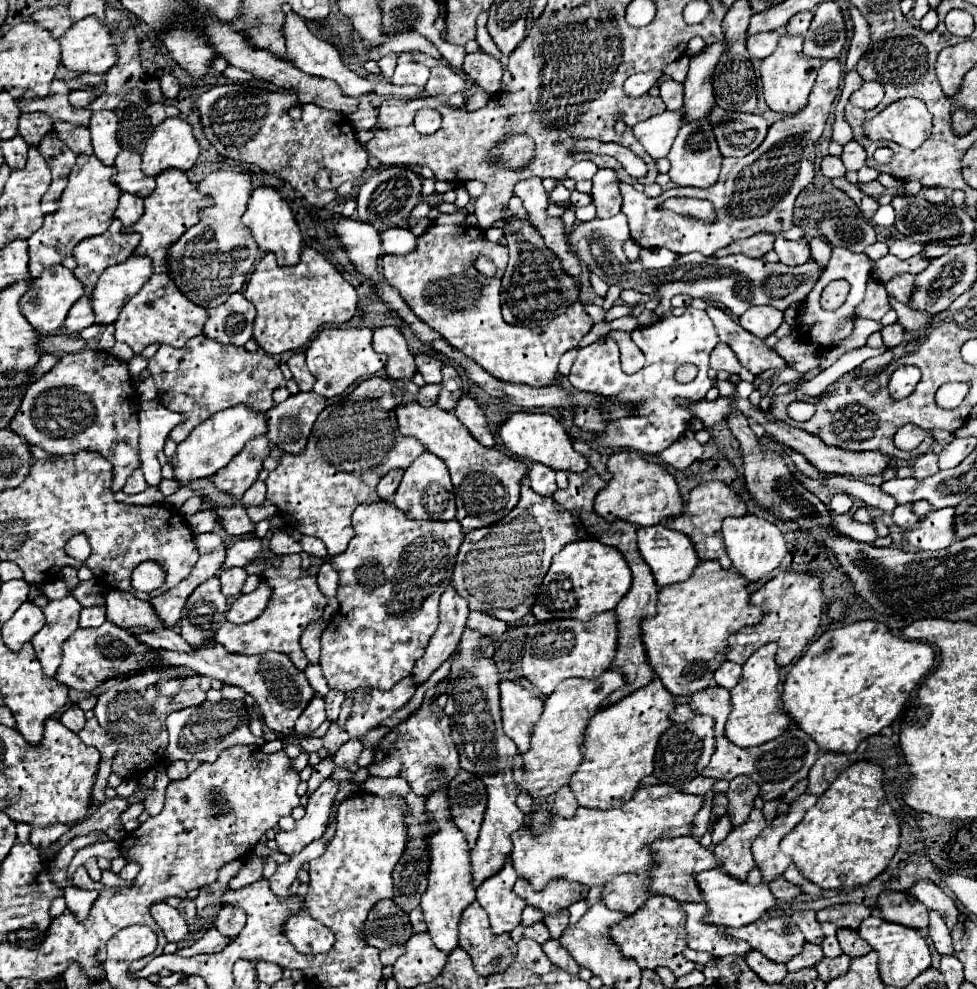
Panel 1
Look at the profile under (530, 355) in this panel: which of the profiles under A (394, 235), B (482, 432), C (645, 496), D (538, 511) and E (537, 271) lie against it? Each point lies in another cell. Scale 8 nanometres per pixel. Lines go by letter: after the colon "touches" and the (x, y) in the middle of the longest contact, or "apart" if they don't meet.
A: touches (405, 254)
B: apart
C: apart
D: apart
E: touches (501, 302)

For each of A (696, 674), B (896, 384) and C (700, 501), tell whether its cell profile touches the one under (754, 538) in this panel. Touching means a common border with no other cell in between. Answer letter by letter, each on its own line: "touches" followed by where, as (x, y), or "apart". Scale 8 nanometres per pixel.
A: touches (739, 573)
B: apart
C: touches (722, 537)

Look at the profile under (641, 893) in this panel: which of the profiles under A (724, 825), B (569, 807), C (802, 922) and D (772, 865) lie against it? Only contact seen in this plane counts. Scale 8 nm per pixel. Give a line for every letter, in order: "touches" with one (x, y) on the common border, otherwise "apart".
A: apart
B: apart
C: apart
D: apart

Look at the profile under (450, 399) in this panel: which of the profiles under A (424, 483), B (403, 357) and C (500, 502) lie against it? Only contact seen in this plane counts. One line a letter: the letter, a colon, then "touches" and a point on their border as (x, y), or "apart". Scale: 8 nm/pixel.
A: apart
B: apart
C: touches (443, 408)

